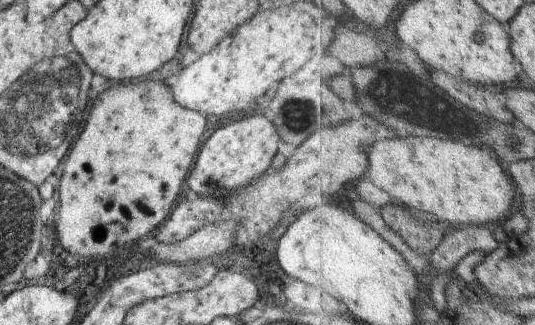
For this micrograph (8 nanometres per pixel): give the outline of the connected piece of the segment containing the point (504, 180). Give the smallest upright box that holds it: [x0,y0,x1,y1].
[368,137,516,225]

